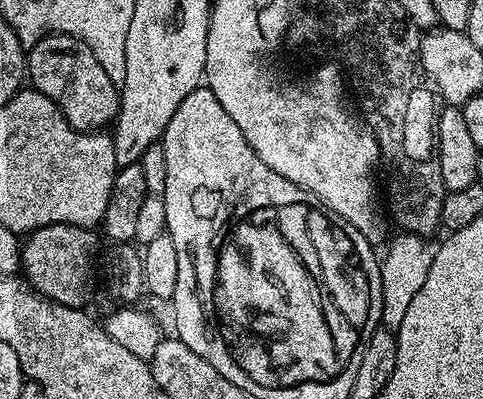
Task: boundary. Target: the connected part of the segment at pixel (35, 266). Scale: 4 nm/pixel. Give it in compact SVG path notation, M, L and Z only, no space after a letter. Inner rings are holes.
M56 223L30 232L21 252L22 272L34 291L65 307L86 306L93 291L97 239L90 228Z

